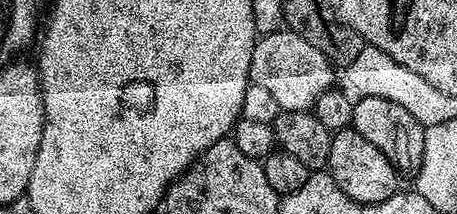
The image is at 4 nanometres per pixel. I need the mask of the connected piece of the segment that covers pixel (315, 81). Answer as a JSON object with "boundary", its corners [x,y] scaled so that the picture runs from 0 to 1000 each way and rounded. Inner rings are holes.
{"boundary":[[[628,131],[562,182],[547,280],[545,388],[578,407],[615,519],[676,519],[705,435],[731,397],[733,313],[700,234]]]}

